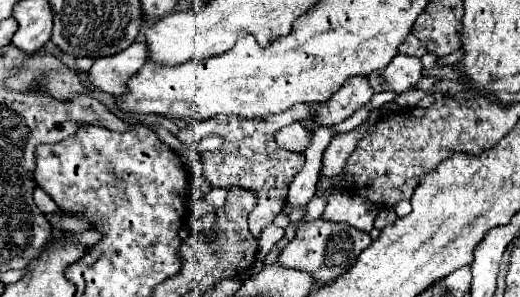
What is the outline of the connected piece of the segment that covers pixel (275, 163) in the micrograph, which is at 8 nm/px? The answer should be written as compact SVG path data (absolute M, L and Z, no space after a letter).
M293 107L293 111L285 111L281 115L269 115L267 119L245 119L245 117L213 117L209 121L201 121L197 125L185 127L177 133L177 139L193 139L189 143L189 149L195 149L195 141L203 139L209 133L221 135L223 145L217 151L205 151L203 157L203 175L209 179L213 187L229 189L233 185L251 189L257 195L257 207L253 213L249 213L249 231L257 239L261 235L261 229L273 223L273 219L283 211L287 189L293 181L293 177L301 171L305 163L305 155L301 153L289 153L281 147L277 147L273 135L283 129L285 125L291 125L295 121L305 121L309 117L309 111L313 107Z

